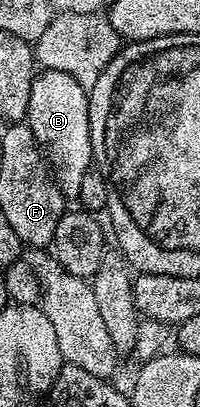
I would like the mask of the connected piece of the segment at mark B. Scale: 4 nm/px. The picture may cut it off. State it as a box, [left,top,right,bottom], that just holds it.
[26,69,94,198]

